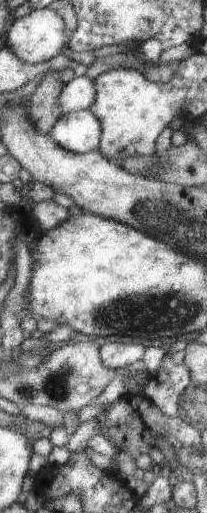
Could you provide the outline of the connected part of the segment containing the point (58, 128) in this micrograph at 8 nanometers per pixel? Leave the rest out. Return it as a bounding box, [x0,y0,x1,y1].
[49,108,102,154]

